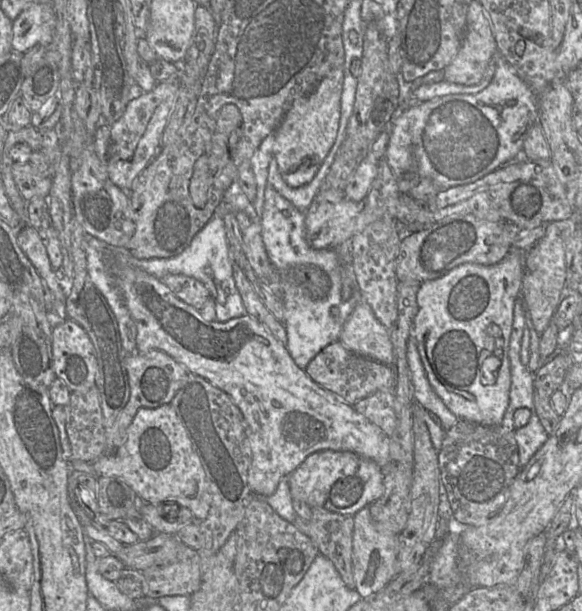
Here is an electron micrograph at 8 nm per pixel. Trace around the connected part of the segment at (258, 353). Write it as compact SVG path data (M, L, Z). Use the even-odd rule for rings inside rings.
M126 247L110 250L107 259L136 325L136 352L160 350L166 353L190 373L227 393L242 412L248 425L252 449L248 483L255 495L272 495L283 478L287 478L309 455L322 450L350 451L376 462L382 468L391 462L391 437L358 413L351 404L317 384L295 363L286 345L258 320L247 313L225 322L207 321L198 309L179 299L162 279L134 266L137 259Z

